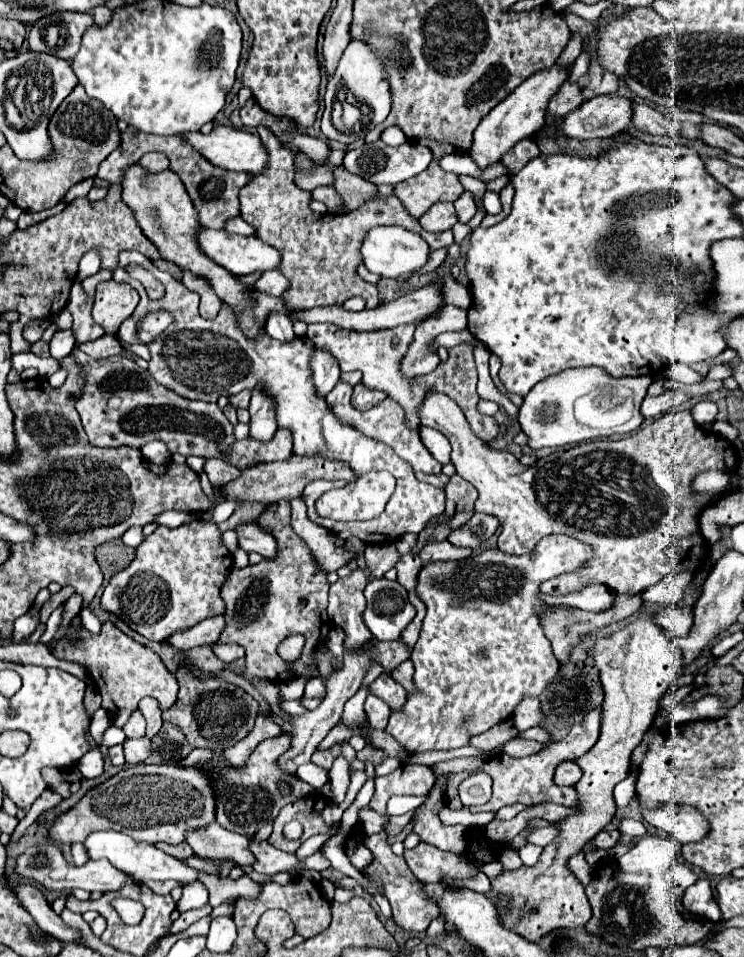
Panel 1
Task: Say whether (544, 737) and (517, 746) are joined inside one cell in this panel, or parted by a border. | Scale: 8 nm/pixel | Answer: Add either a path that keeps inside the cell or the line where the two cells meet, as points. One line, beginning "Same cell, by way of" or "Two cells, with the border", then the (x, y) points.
Two cells, with the border (519, 735), (530, 740), (535, 740), (536, 742), (541, 742), (543, 745)

